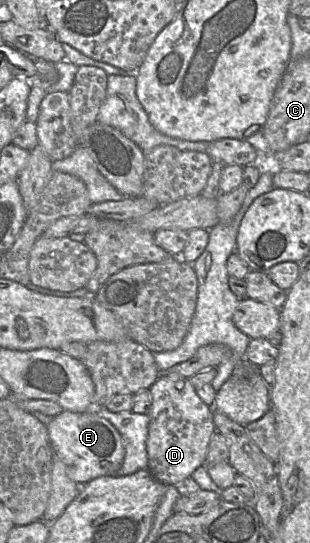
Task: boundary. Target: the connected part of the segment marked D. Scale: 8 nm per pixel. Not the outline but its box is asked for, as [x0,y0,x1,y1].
[147,373,216,485]

